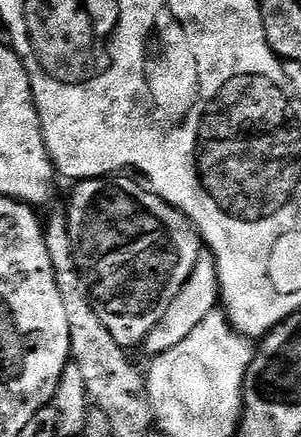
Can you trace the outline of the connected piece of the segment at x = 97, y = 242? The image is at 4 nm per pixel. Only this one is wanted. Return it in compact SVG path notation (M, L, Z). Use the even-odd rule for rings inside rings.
M109 175L81 181L75 186L72 202L66 205L76 267L84 276L98 319L106 323L110 335L125 347L139 346L150 335L162 315L166 315L166 307L174 303L178 291L182 291L186 279L190 279L190 271L194 271L194 263L198 263L198 255L202 252L200 234L195 225L152 192L147 184L131 181L128 177L131 176Z

